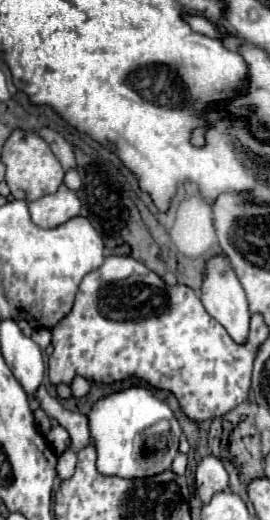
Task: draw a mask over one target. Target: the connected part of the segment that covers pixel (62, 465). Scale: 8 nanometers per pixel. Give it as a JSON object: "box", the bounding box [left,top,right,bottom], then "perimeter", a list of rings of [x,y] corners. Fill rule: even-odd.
{"box":[58,449,76,479],"perimeter":[[[68,449],[58,457],[58,475],[60,475],[60,479],[72,477],[74,467],[76,467],[76,453],[72,449]]]}

